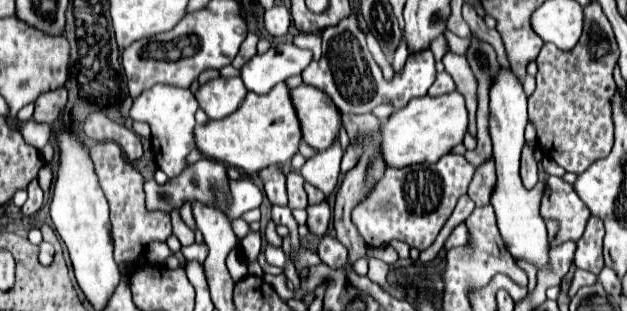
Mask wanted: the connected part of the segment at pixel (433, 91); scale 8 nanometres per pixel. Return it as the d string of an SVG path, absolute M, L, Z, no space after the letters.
M441 72L441 74L437 74L435 84L429 88L429 96L441 96L441 94L447 94L447 92L453 92L453 90L455 90L453 78L447 72Z

